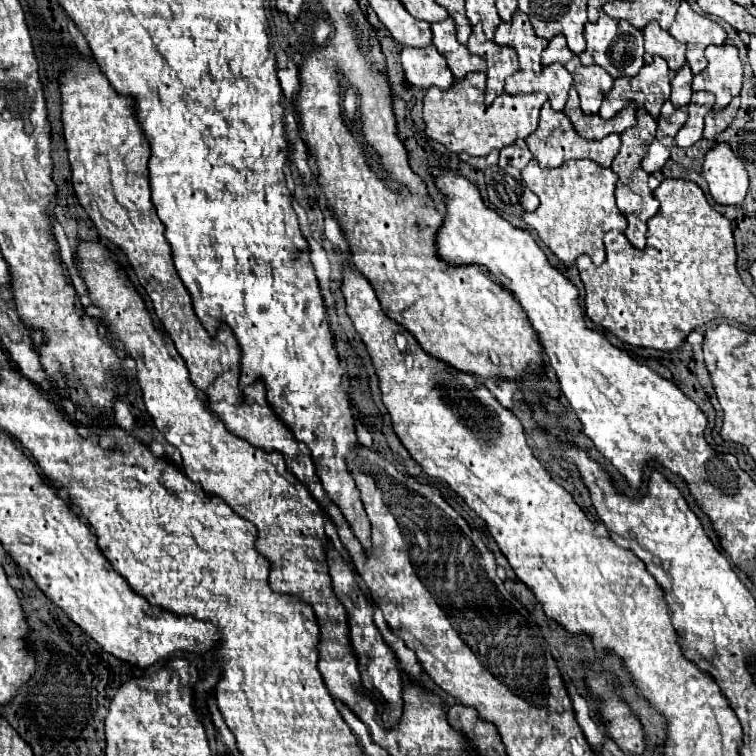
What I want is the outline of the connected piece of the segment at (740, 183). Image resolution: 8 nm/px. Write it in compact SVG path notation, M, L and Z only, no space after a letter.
M717 143L703 163L711 197L721 205L739 205L749 189L749 175L741 159L725 143Z

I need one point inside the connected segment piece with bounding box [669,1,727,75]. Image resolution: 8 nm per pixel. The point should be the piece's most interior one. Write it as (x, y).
(698, 31)

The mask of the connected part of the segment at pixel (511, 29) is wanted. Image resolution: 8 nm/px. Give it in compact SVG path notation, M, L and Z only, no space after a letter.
M517 11L511 19L511 23L501 23L495 31L493 41L499 45L509 45L519 55L519 67L525 71L541 71L541 51L549 43L543 37L537 37L529 17L525 13Z

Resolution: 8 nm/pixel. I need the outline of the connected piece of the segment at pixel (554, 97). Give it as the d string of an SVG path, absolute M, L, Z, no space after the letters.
M553 63L553 65L543 67L539 79L541 79L541 89L549 95L551 107L561 111L565 107L567 93L573 87L571 73L561 63Z

